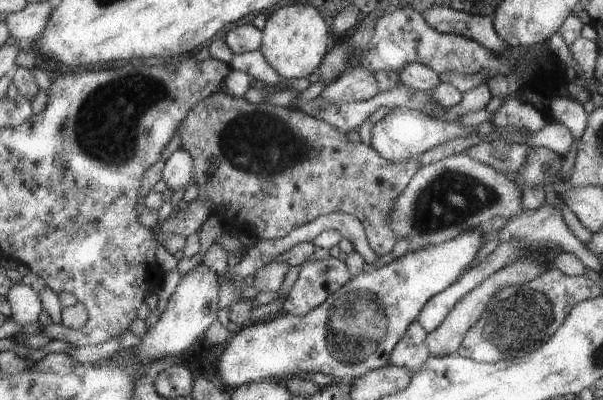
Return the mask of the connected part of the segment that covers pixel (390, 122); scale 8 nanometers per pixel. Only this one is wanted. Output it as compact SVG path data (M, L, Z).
M396 107L390 109L385 117L375 124L370 143L385 159L399 163L409 158L415 158L450 139L469 135L474 129L476 128L463 129L458 121L446 122L428 116L419 110Z

